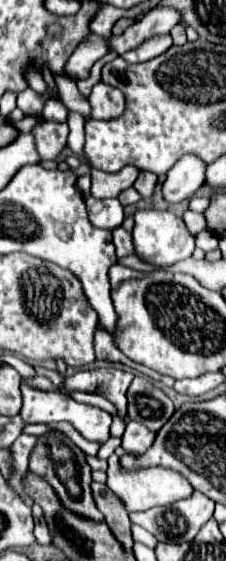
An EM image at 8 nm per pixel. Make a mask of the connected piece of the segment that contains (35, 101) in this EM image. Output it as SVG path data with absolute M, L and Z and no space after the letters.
M48 87L42 95L35 93L33 89L25 89L25 91L21 91L21 95L17 95L17 107L25 115L41 115L45 101L50 100L52 94L53 90L51 87Z

